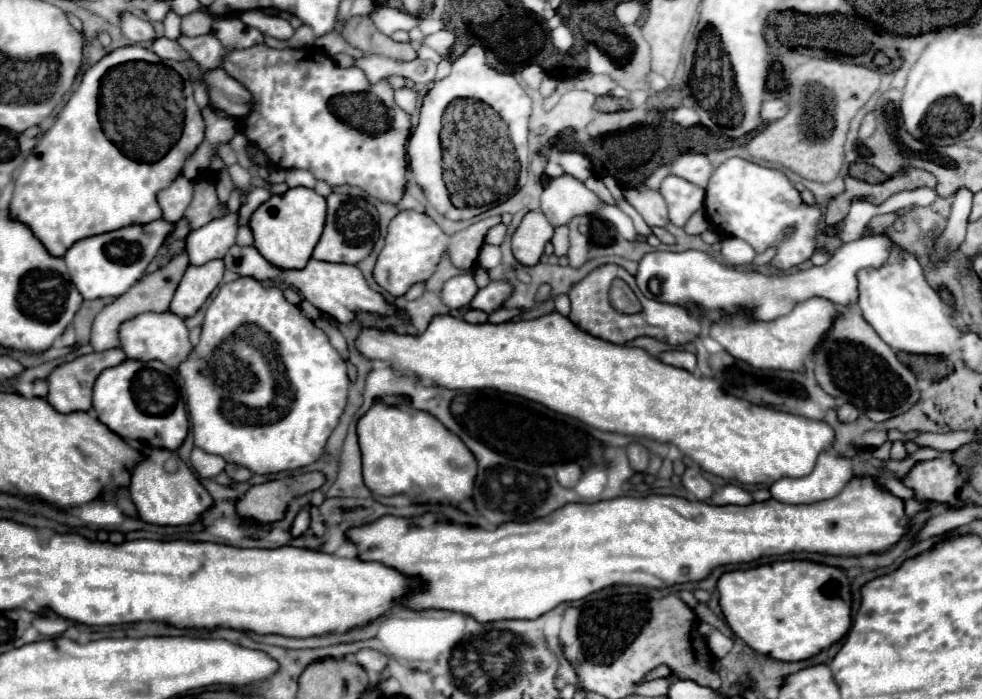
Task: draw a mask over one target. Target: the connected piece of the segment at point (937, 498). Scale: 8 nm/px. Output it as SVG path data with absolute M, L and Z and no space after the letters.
M940 458L916 462L902 482L914 490L916 500L948 506L954 506L962 490L960 466L956 462L942 462Z

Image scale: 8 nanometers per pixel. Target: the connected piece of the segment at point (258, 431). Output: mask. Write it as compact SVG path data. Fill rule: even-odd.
M238 278L234 282L228 282L228 284L220 286L218 294L212 298L210 306L206 308L200 342L192 348L192 354L188 354L188 358L178 366L178 372L184 378L184 388L186 388L186 394L188 394L188 414L190 414L190 420L192 420L194 446L198 446L200 450L204 450L208 454L222 456L226 462L240 464L240 466L244 466L244 468L248 468L256 474L284 472L284 470L294 470L294 468L302 468L302 466L308 466L308 464L316 462L320 458L322 450L324 450L324 444L326 444L330 432L336 428L340 414L344 412L346 394L348 394L348 386L350 386L350 380L346 376L346 362L338 354L338 350L330 346L326 334L322 330L318 330L312 324L312 320L304 318L300 314L298 306L290 304L278 288L264 286L254 278Z

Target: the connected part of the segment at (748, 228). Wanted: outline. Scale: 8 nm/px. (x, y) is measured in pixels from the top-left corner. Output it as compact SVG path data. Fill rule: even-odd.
M730 158L720 164L706 188L704 204L708 220L726 236L736 236L748 242L758 254L776 248L772 266L776 270L788 270L806 262L814 252L814 238L820 234L822 214L816 206L806 206L800 200L798 190L780 170L764 168L744 158ZM792 228L790 234L784 230Z

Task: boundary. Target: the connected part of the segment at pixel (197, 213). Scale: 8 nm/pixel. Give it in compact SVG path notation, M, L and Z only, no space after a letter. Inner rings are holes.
M204 176L196 178L194 180L194 198L184 214L186 218L190 218L190 228L196 230L224 214L226 214L226 208L220 206L220 202L216 198L214 184L210 184L210 180Z

